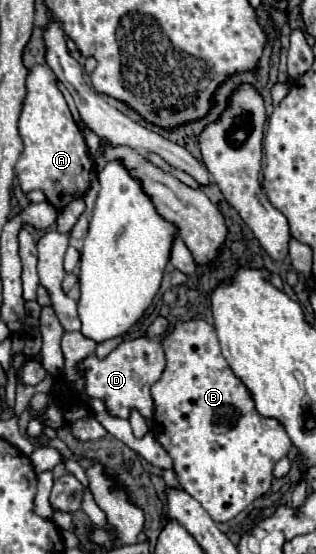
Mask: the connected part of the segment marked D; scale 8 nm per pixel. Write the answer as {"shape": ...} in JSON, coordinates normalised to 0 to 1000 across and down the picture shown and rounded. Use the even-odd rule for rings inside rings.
{"shape":[[[437,606],[367,625],[335,646],[278,643],[241,657],[241,668],[266,679],[272,715],[316,718],[342,744],[367,755],[405,755],[418,736],[437,736],[456,755],[481,755],[487,726],[475,715],[475,697],[513,679],[525,661],[519,632],[506,617],[468,614],[468,606]]]}

